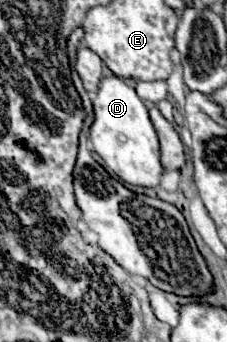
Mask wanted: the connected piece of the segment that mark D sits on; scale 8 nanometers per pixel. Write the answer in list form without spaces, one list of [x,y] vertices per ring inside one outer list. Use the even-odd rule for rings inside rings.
[[[103,77],[93,99],[95,121],[91,125],[91,143],[107,169],[125,183],[139,187],[159,187],[163,167],[159,157],[159,137],[155,133],[149,109],[137,97],[135,89],[119,77]]]

